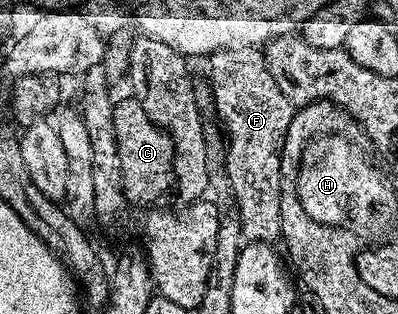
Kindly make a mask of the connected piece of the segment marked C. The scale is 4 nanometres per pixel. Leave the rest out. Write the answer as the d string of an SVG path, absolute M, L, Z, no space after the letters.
M127 97L127 99L119 99L117 98L114 103L114 133L118 137L118 157L120 158L120 172L122 173L122 181L124 182L124 197L125 200L129 204L132 203L152 203L148 205L156 205L160 198L163 197L164 194L166 196L173 190L173 178L172 178L172 170L174 169L174 157L175 157L175 147L172 144L171 137L167 131L160 128L158 125L154 124L154 122L150 121L150 117L146 115L144 109L142 109L142 105L139 104L136 98Z

